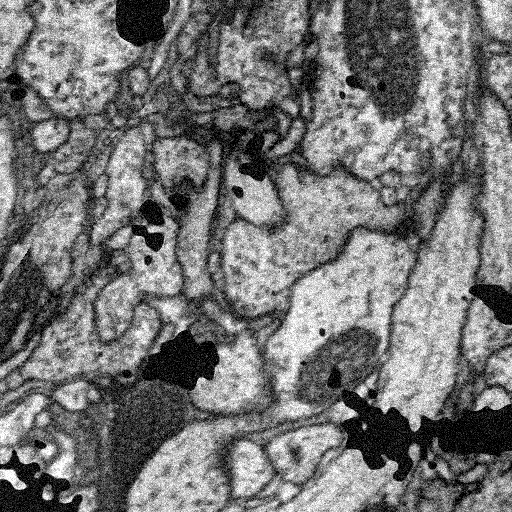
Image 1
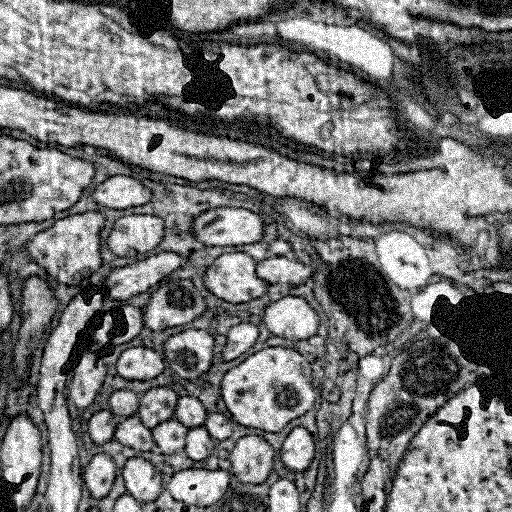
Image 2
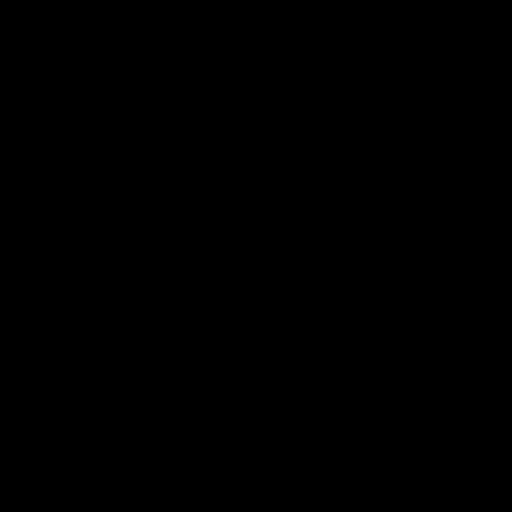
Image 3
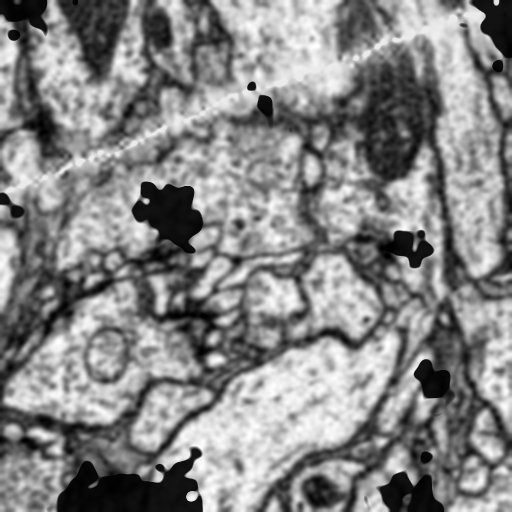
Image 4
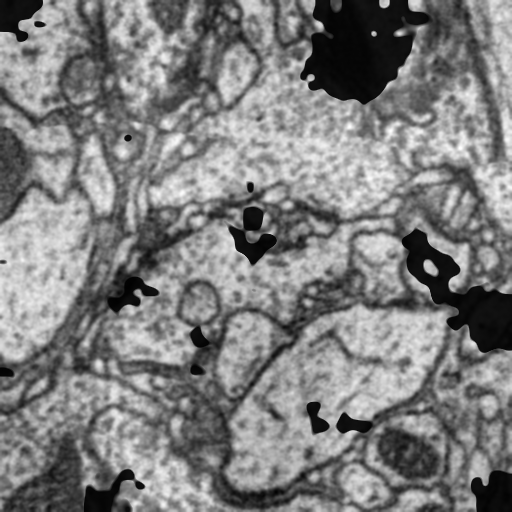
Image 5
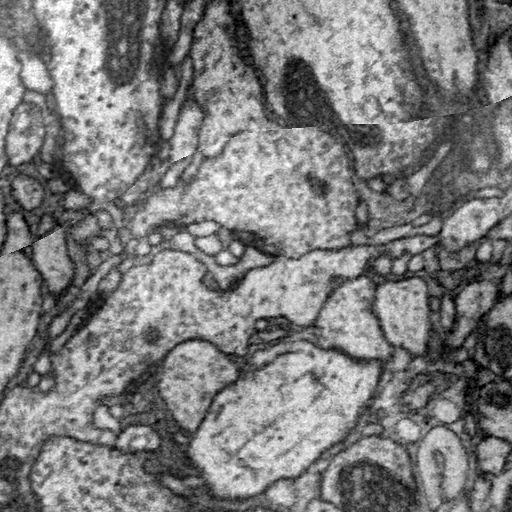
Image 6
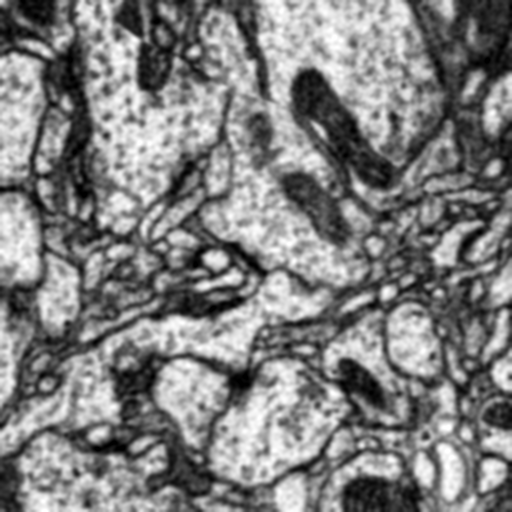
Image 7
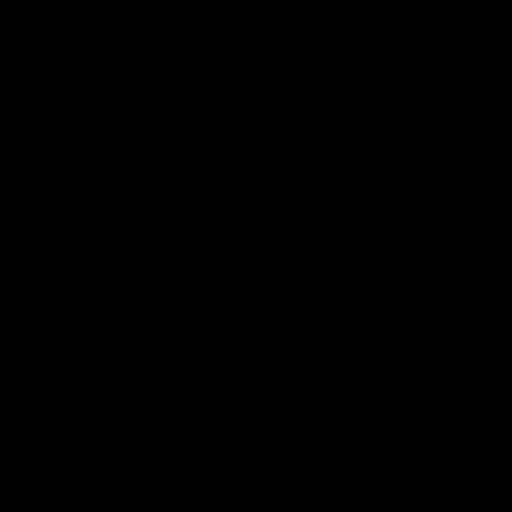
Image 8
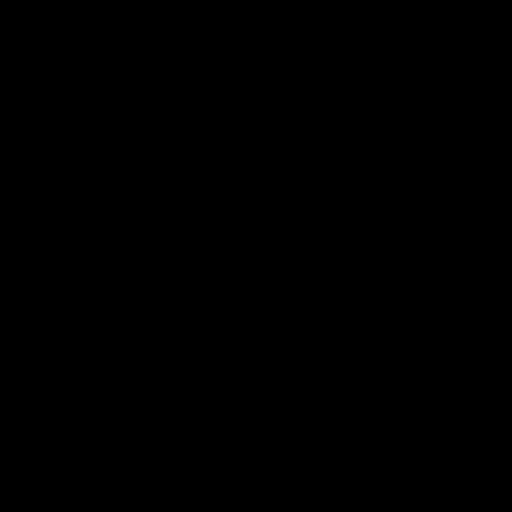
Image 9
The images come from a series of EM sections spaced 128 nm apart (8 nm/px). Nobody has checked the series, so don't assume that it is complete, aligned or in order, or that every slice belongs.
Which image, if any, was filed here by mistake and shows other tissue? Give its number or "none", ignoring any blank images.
2

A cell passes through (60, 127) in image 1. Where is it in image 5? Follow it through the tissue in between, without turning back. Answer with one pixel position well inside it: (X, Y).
(80, 84)

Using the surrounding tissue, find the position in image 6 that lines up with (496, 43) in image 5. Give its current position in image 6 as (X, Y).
(447, 83)

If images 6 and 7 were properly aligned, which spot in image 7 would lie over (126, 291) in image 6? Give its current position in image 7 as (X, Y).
(125, 304)

